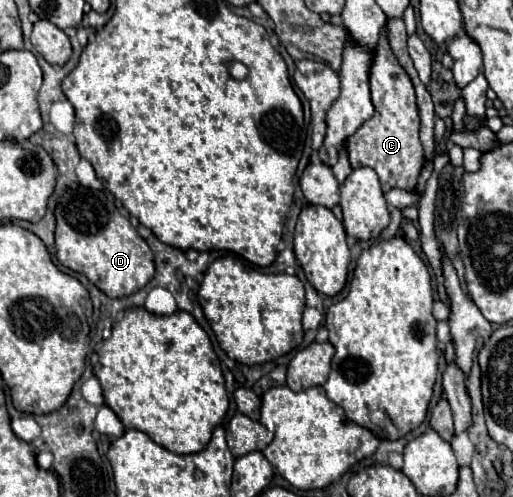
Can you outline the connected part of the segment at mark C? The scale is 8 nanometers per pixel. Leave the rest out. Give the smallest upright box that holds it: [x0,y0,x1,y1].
[348,25,424,191]

